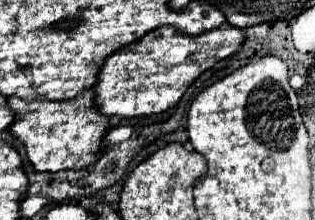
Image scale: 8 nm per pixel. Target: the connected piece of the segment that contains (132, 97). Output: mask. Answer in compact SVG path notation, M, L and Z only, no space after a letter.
M222 24L200 36L184 36L170 26L156 28L148 32L142 40L132 42L120 52L114 52L104 60L98 80L92 86L94 90L94 108L104 112L104 116L134 118L134 116L152 116L172 108L186 88L218 60L234 54L244 42L244 32Z

